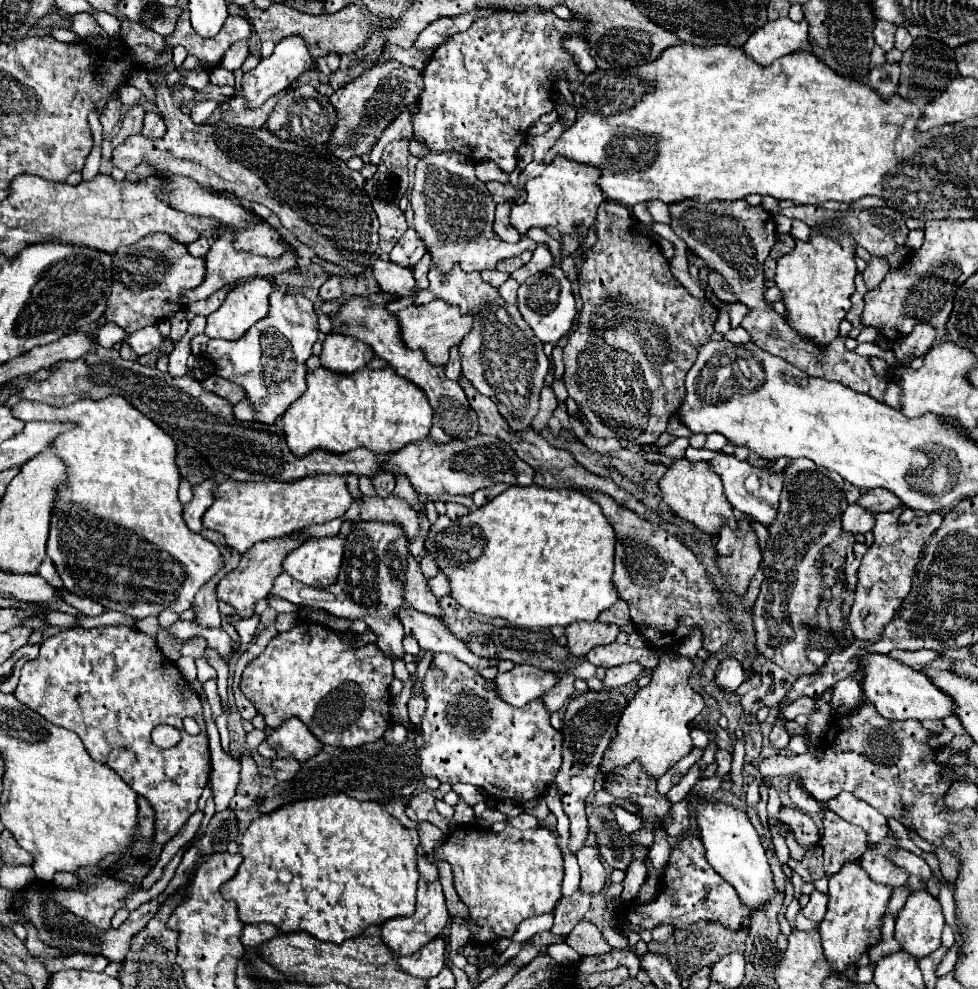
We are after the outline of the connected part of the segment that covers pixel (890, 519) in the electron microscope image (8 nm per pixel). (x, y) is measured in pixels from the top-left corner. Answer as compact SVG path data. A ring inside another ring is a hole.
M895 512L881 514L877 518L875 514L875 542L869 548L869 552L863 556L859 566L859 584L855 592L855 604L849 616L849 628L853 630L855 638L865 640L881 640L883 628L891 622L891 616L899 610L903 598L911 590L911 578L915 574L915 566L919 562L919 556L923 552L923 546L927 538L941 526L941 514L931 512L925 516L913 518L909 524L899 524L895 518Z

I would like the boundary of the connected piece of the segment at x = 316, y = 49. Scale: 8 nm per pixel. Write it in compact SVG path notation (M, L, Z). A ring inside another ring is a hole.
M249 4L247 8L241 8L241 10L245 12L245 18L253 26L253 30L257 32L261 42L271 40L277 44L283 38L295 34L305 40L311 56L327 56L329 52L337 52L337 54L355 52L355 50L359 50L359 46L363 46L369 40L369 36L373 32L373 28L365 22L365 18L369 14L355 6L345 6L343 10L339 10L335 14L321 14L321 16L301 14L293 8L287 8L285 4L271 4L267 10L261 10L255 4Z

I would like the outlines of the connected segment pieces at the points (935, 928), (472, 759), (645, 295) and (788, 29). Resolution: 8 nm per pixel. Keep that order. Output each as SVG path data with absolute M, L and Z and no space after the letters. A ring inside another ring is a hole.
M917 890L895 918L895 940L915 958L925 958L941 946L945 918L941 904L927 890Z
M433 654L429 672L423 680L423 694L427 700L427 712L421 722L423 748L419 750L419 756L421 772L425 776L449 784L473 784L495 800L513 800L519 804L547 792L561 768L561 732L549 724L549 714L541 700L531 700L523 708L503 704L503 700L495 696L495 686L489 680L483 680L477 670L447 654Z
M603 200L595 230L597 242L585 252L585 262L577 272L583 306L577 326L563 348L565 386L593 436L615 438L623 448L655 444L667 430L669 416L675 414L677 406L683 402L685 374L697 358L697 348L711 340L717 308L711 302L695 300L681 286L671 274L657 240L639 226L627 206Z
M779 18L767 22L759 28L743 46L745 54L751 56L759 66L769 66L773 60L787 56L797 50L807 50L807 22L791 22L789 18Z

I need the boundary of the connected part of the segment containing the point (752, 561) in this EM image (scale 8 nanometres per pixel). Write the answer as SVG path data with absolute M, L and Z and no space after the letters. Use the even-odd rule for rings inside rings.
M743 516L739 522L739 530L731 530L729 526L717 538L717 556L719 556L719 570L733 586L733 592L743 598L747 594L749 582L755 576L761 550L755 532L751 530L749 518Z

